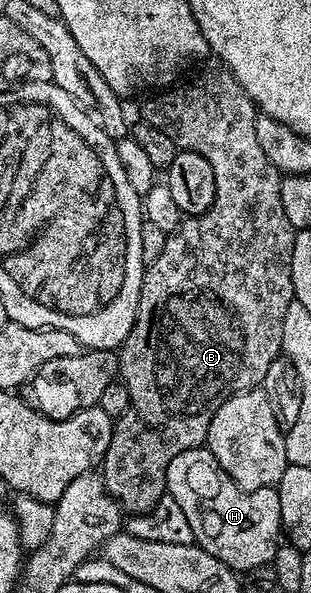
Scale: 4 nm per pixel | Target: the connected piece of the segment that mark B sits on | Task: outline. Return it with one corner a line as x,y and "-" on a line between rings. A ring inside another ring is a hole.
224,66
210,68
206,73
198,72
191,80
182,78
173,86
159,91
154,100
146,108
145,119
154,127
158,127
175,143
178,150
183,152
195,152
200,158
208,158
208,166
212,166
212,174
216,174
216,198
212,206
204,214
183,219
173,232
167,235
164,242
164,250
155,260
149,261
142,278
142,289
140,290
140,302
138,303
138,317
134,319
132,330
128,338
123,342
118,352
118,370
120,379
126,384
130,391
130,406
122,416
114,421
114,433
112,442
108,442
108,450
102,455
100,475
106,483
106,489
110,491
113,500
122,507
123,513
137,514
154,510
160,503
162,496
167,495
166,475
168,466
176,454
184,450
201,448
206,443
208,426
220,410
224,402
222,396
230,392
230,388
238,388
245,392
248,388
257,388
264,382
268,366
283,355
282,339
284,338
284,326
288,322
286,316
290,312
290,304
295,303
294,287
292,286
292,246
294,245
295,230
288,217
284,214
283,203
280,198
281,182
283,175
268,162
264,150
260,147
260,141
256,138
256,118
260,115
257,107
248,98
244,86
236,82
236,78

